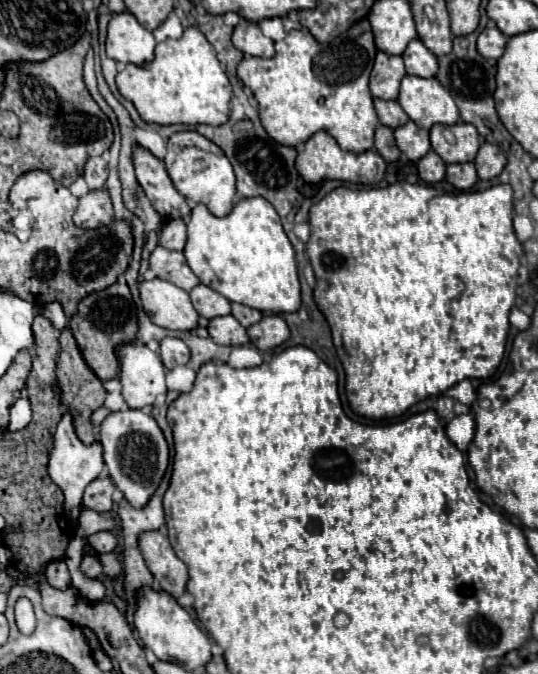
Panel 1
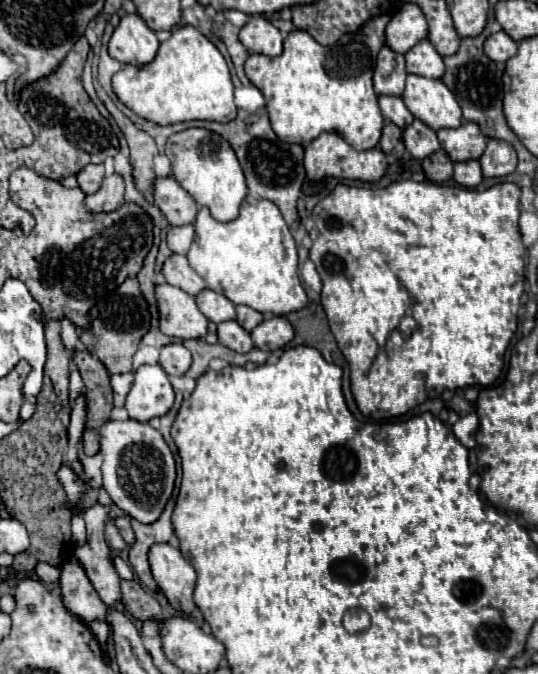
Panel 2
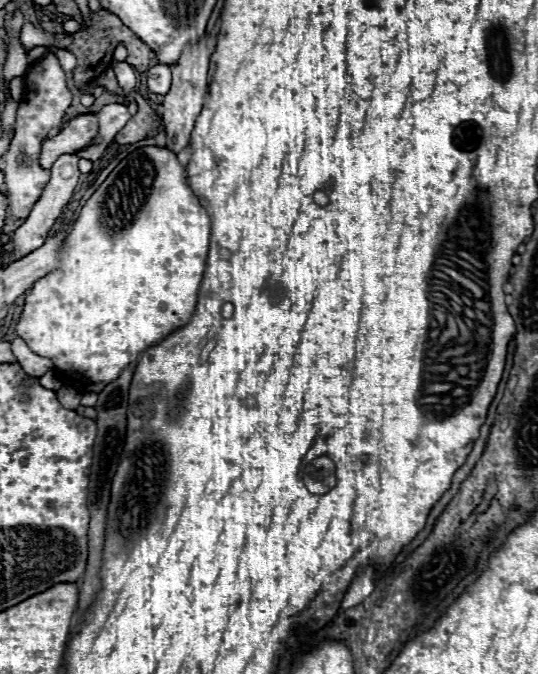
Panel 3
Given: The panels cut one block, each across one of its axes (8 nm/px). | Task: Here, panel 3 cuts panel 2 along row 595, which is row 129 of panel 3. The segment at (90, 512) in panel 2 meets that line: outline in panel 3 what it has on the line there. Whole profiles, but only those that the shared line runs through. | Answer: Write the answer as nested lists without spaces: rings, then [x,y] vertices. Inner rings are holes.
[[[106,104],[100,112],[98,112],[98,134],[94,144],[90,144],[88,148],[82,148],[76,152],[78,158],[86,158],[86,160],[98,160],[104,152],[104,148],[108,148],[108,144],[114,140],[114,136],[118,134],[118,130],[122,130],[126,126],[126,122],[132,116],[128,114],[124,104]]]

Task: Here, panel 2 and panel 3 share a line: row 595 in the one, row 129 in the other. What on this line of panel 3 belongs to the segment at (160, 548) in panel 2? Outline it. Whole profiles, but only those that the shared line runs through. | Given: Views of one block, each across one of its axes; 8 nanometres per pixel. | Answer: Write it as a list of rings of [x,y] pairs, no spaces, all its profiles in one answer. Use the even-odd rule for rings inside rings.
[[[202,36],[196,44],[188,46],[184,56],[178,60],[178,64],[172,66],[172,86],[162,102],[162,124],[166,130],[166,148],[170,148],[176,154],[188,146],[194,122],[204,106],[204,96],[208,92],[208,66],[214,48],[216,48],[216,38]]]

